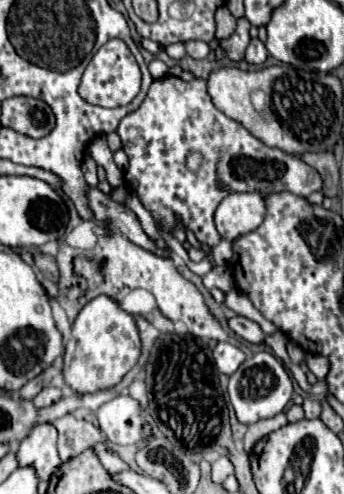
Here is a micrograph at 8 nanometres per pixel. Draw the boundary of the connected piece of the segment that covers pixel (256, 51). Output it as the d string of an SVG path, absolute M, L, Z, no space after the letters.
M258 37L252 39L250 45L248 45L248 49L246 49L246 57L244 59L248 63L252 63L252 65L262 65L266 61L266 57L268 57L268 51L266 51L264 43Z

